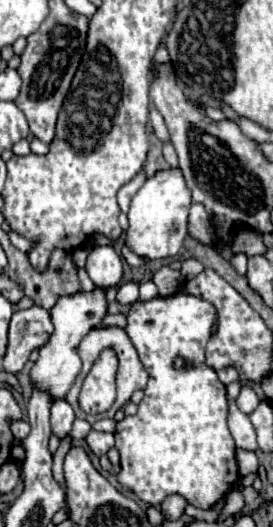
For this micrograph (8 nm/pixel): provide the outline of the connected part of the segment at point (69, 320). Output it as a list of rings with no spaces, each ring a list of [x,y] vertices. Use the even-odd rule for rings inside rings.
[[[96,288],[94,292],[78,292],[76,296],[64,296],[56,302],[56,306],[50,310],[54,332],[50,340],[40,348],[40,358],[34,362],[30,370],[30,380],[34,388],[44,390],[52,396],[52,400],[64,400],[68,390],[72,388],[76,376],[80,374],[82,362],[78,356],[78,344],[80,340],[106,316],[106,298],[104,290]]]

